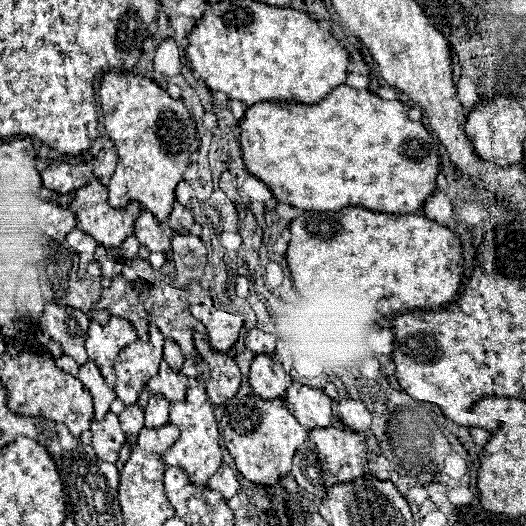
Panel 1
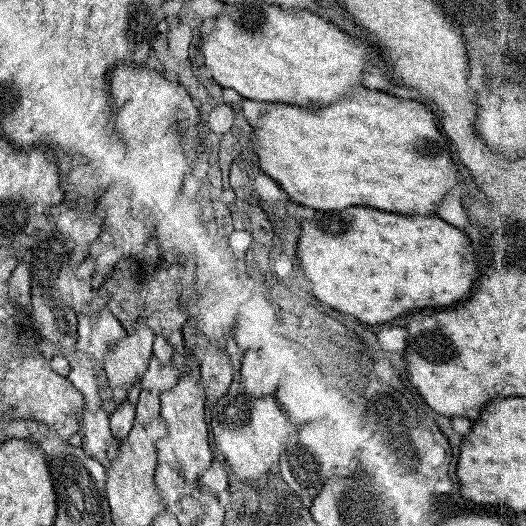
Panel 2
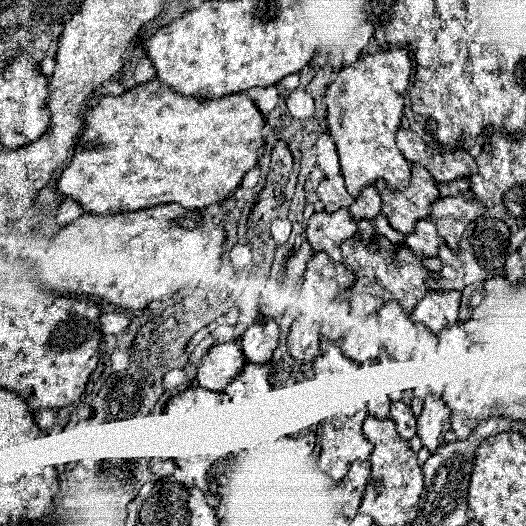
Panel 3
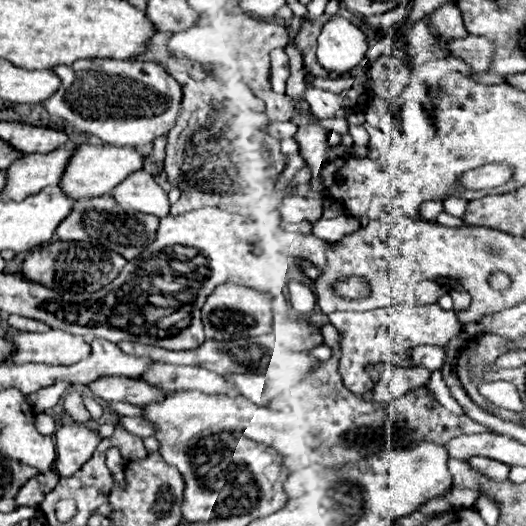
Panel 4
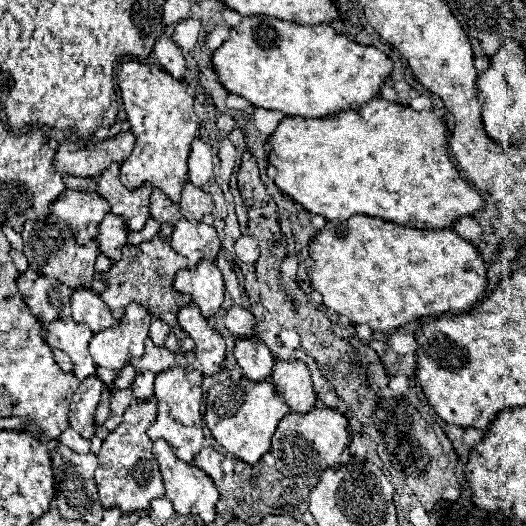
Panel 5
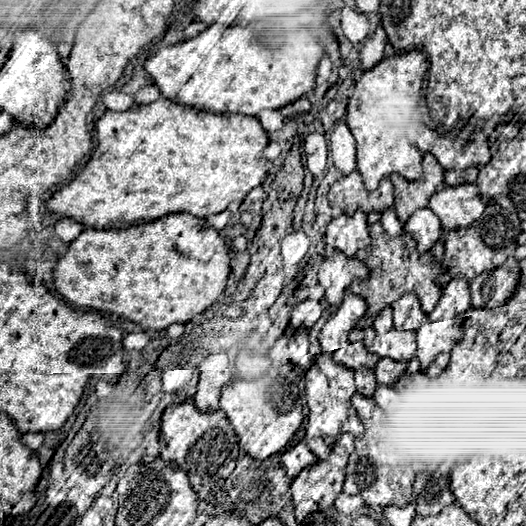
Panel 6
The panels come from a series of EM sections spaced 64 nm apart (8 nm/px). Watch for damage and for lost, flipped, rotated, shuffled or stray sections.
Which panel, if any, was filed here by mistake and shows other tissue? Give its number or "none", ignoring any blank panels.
4

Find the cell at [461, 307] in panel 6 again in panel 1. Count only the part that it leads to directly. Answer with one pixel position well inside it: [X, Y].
[106, 340]

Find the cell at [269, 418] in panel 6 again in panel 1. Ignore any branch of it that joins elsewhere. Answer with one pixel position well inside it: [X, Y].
[262, 435]

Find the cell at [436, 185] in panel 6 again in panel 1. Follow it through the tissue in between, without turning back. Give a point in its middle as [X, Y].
[110, 227]

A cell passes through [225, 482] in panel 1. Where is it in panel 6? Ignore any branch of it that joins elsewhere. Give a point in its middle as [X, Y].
[296, 459]

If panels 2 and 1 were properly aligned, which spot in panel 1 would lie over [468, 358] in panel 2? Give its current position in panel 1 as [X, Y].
[458, 360]

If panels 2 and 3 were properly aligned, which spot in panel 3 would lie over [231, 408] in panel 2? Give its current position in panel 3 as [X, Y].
[288, 380]

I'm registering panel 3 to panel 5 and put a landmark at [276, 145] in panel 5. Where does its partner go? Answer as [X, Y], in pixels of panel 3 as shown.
[251, 127]

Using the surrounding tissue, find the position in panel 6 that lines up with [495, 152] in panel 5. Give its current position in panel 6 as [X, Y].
[47, 149]

